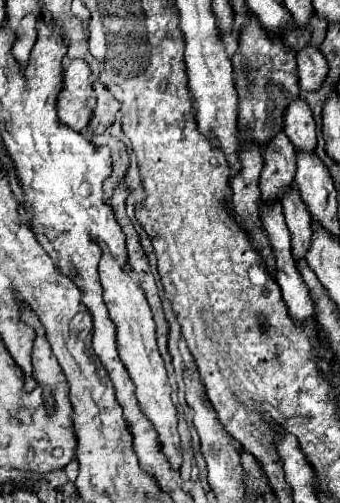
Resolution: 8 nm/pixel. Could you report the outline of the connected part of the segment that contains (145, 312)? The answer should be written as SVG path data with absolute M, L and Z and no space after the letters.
M107 252L99 262L99 276L103 284L103 298L109 308L109 316L117 326L117 350L121 362L125 362L125 368L129 370L135 386L137 386L137 400L141 402L141 410L145 410L145 416L157 426L157 434L161 438L161 450L165 450L165 456L169 462L173 462L173 468L181 466L181 442L177 432L177 410L171 402L171 384L167 378L167 370L163 364L163 358L157 350L155 342L155 322L151 316L151 308L145 300L145 294L139 286L139 282L121 270L117 262Z

